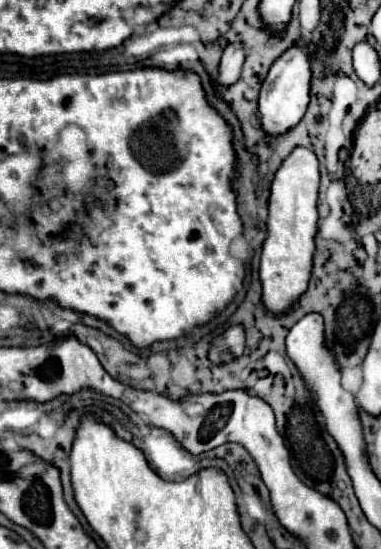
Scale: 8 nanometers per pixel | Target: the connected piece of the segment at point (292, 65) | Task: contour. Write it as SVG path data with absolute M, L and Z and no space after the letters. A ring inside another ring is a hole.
M299 37L293 43L293 47L289 47L271 65L271 71L263 81L261 95L259 95L259 115L261 115L263 129L269 135L281 135L291 127L295 127L307 111L309 95L311 95L311 55L307 53L307 39Z

